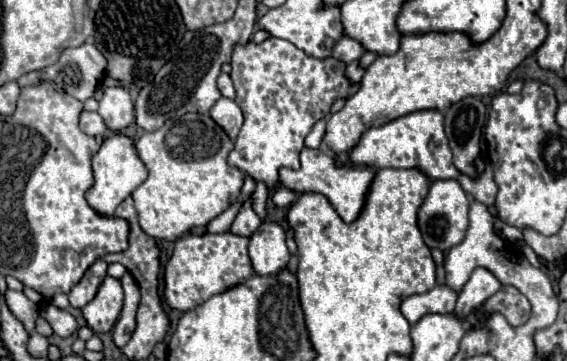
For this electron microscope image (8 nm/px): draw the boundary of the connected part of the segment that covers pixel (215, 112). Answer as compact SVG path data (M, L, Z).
M220 98L212 108L210 108L210 116L212 120L216 120L216 124L220 124L220 128L224 128L224 132L236 140L238 130L242 126L242 112L238 108L238 104L230 98Z

